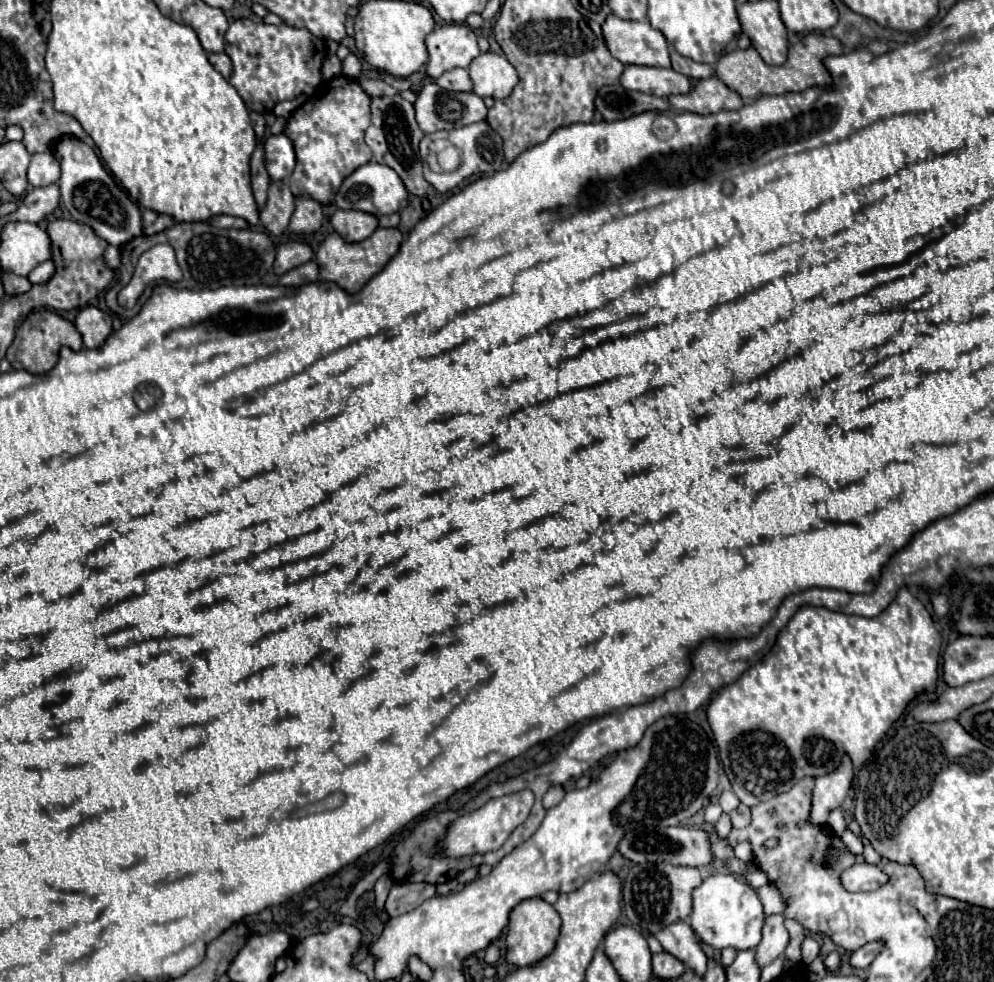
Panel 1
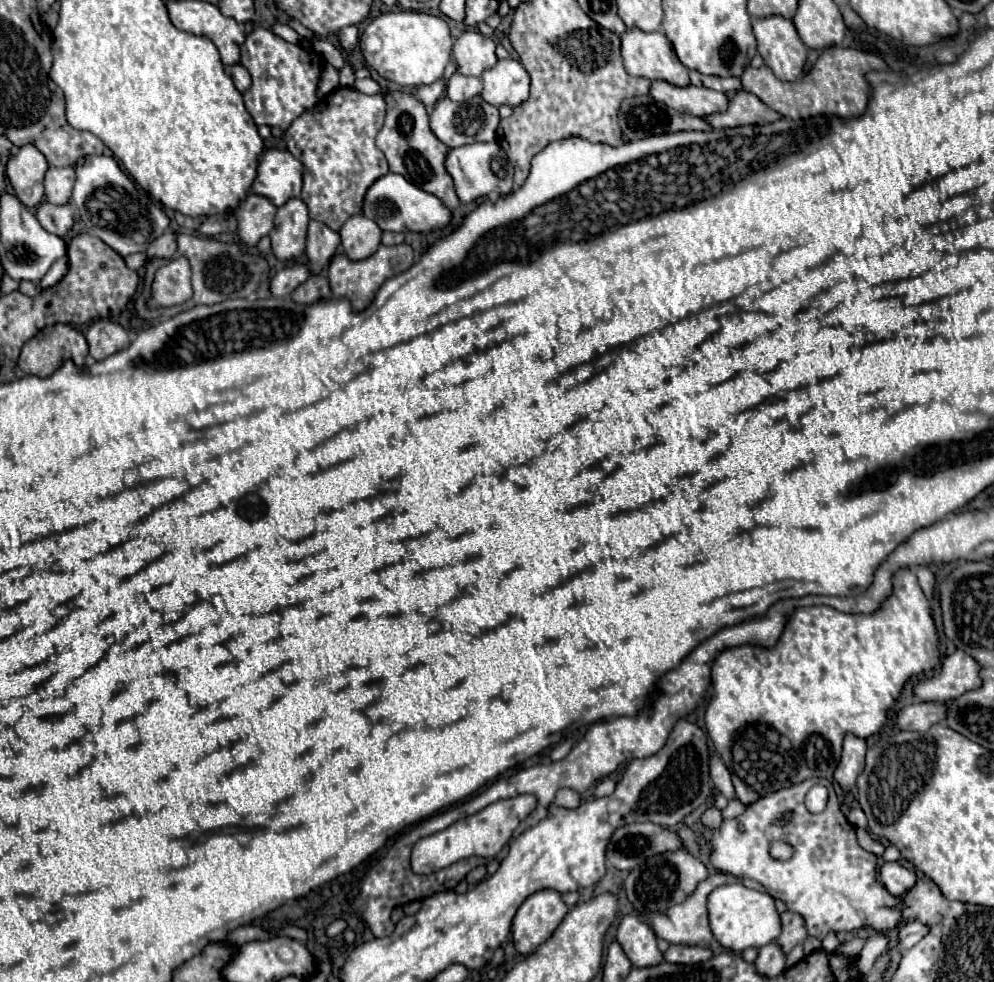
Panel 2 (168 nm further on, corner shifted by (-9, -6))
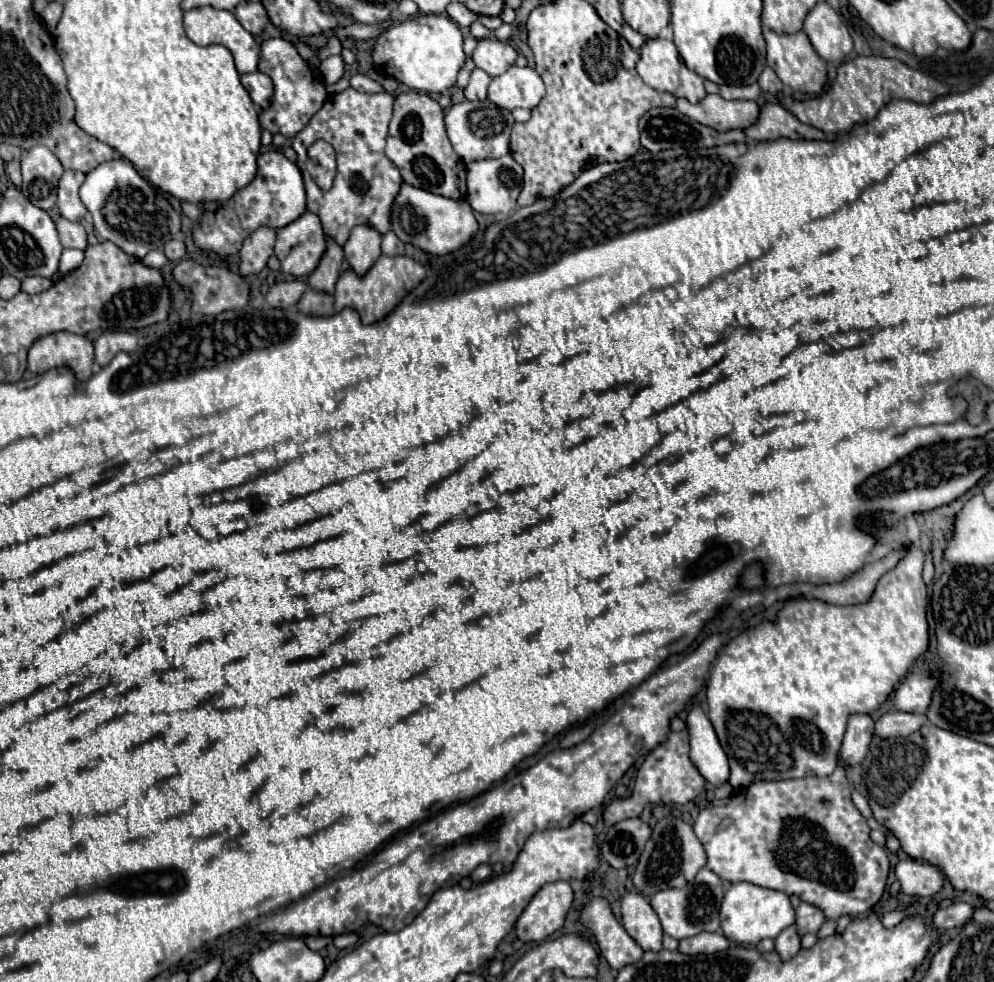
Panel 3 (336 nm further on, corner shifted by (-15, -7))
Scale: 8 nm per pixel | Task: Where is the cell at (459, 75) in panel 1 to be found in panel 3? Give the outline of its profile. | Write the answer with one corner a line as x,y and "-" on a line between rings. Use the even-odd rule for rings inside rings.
475,67
475,71
473,71
473,75
471,75
471,79
469,79
469,85
465,87
465,97
469,99
469,101
483,101
485,97
487,97
487,87
489,87
489,83
491,83
491,77
483,71
483,69
477,69

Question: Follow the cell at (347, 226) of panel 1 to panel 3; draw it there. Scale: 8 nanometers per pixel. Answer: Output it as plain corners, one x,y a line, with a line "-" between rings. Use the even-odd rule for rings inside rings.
357,225
343,245
343,251
351,269
363,277
381,255
381,235
367,225

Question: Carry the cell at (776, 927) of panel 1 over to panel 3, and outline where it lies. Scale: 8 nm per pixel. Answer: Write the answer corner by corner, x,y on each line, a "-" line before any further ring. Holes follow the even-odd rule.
801,903
797,907
797,927
799,927
801,935
819,931
819,927
823,923
825,923
825,915
823,915
823,911
819,907
815,907
811,903

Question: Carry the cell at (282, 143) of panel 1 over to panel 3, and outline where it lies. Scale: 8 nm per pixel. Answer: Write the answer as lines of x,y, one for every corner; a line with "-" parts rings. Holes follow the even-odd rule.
265,151
257,157
255,179
239,189
231,199
223,203
203,201
203,213
193,229
193,243
203,251
213,251
223,257
239,253
245,237
249,237
261,225
271,229
283,229
305,213
305,187
301,171
281,151

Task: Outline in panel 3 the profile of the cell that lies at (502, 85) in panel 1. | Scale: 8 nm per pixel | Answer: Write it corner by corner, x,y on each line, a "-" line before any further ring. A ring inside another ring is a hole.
511,67
507,73
493,77
489,99
503,109
533,109
545,95
545,85
533,67

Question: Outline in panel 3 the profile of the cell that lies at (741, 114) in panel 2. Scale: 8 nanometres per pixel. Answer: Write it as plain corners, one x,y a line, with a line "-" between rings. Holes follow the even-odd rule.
765,103
761,107
759,121
745,129
745,135
753,141
775,141
775,139
827,139
827,135
811,125
801,123
791,111
779,103

